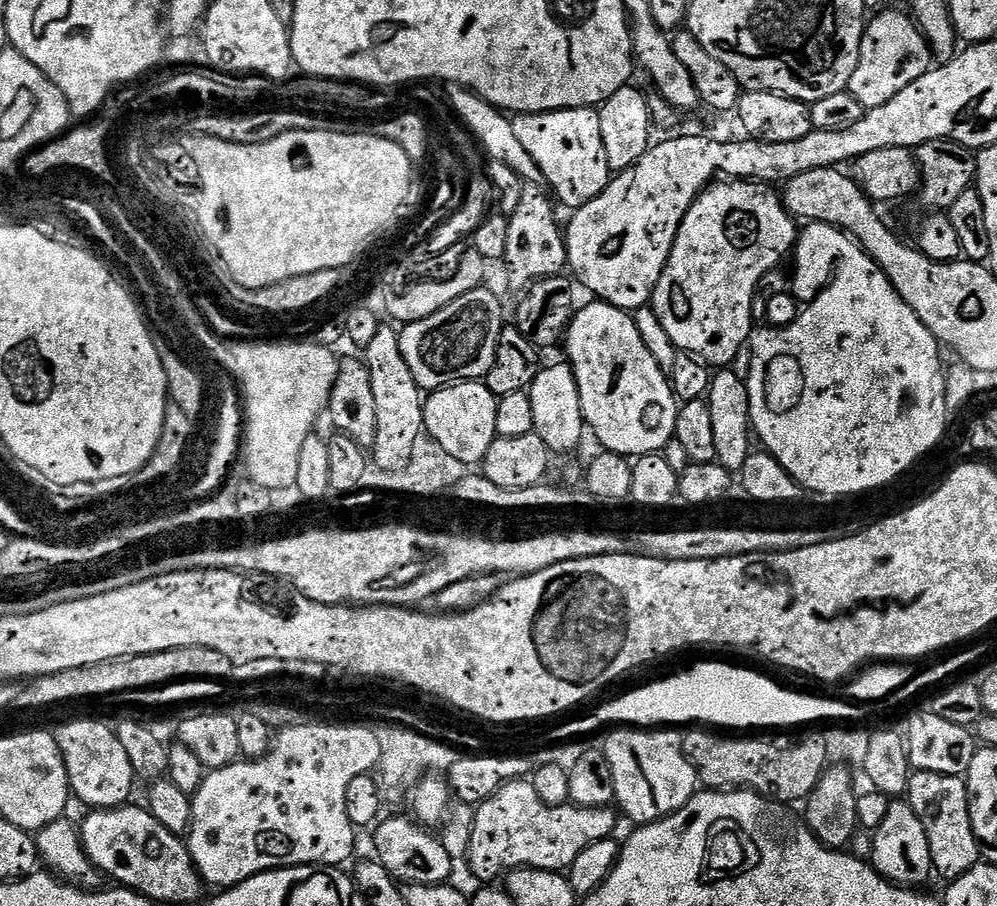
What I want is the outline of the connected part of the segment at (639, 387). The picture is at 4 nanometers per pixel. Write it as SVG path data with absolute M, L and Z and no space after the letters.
M603 302L592 303L596 304L588 304L575 313L566 333L566 360L576 373L584 423L591 435L592 432L596 435L601 449L617 452L619 456L639 458L663 453L676 434L678 397L673 385L658 362L654 362L654 354L646 350L646 342L642 342L642 334L638 334L635 319L623 308Z

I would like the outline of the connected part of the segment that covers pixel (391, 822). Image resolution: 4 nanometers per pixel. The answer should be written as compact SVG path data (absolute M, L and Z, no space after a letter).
M410 818L383 819L374 834L374 852L376 859L392 879L403 885L438 885L447 883L452 877L453 858L444 848L441 839L432 836L425 827Z

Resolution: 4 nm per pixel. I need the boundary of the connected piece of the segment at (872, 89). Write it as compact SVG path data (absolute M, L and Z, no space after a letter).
M880 12L867 21L860 43L860 61L847 86L847 91L858 98L866 110L886 106L894 94L906 90L910 82L922 78L922 74L933 67L932 49L924 39L919 23L904 12Z

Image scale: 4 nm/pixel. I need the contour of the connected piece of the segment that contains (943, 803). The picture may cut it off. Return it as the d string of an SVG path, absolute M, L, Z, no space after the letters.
M913 771L908 778L906 799L914 814L918 814L918 822L922 822L922 827L926 829L930 858L937 877L951 882L981 863L980 843L974 838L974 826L970 822L965 777Z

